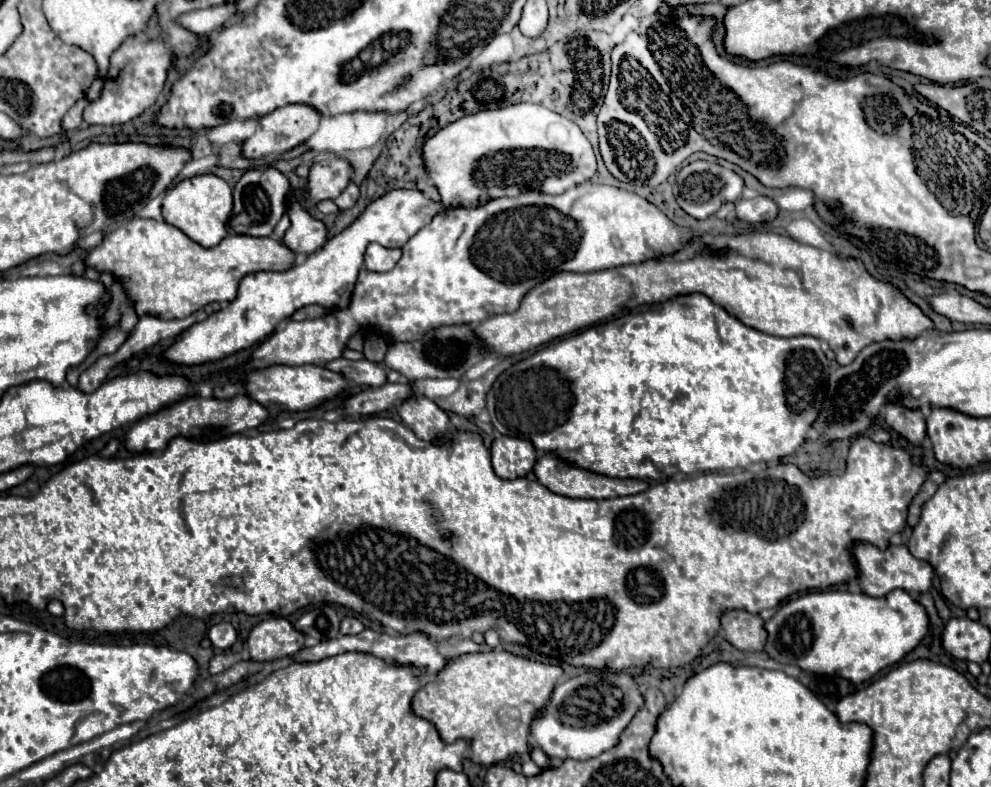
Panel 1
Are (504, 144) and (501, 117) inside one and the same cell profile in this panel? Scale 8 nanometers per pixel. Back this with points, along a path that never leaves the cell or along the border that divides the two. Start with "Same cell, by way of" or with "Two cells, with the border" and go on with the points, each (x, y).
Same cell, by way of (495, 126)

